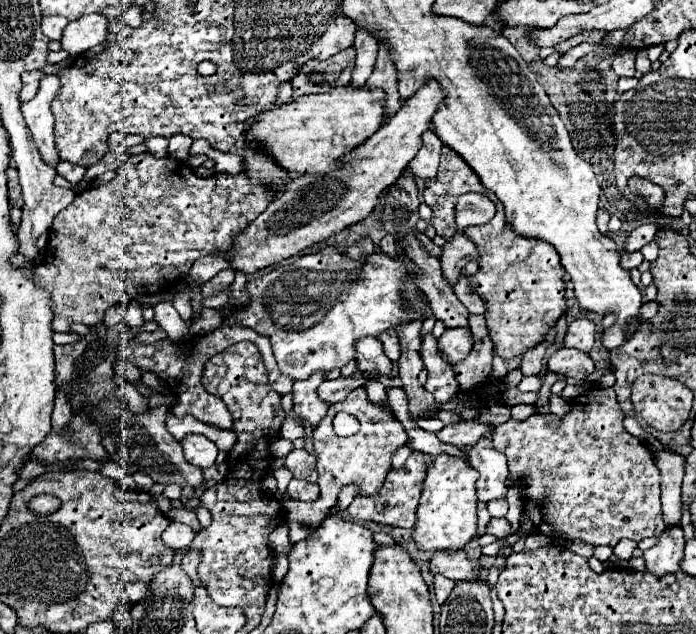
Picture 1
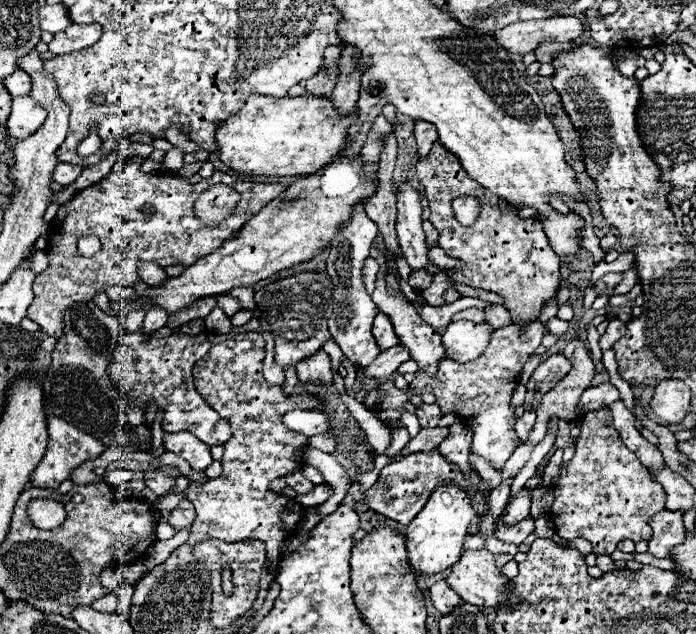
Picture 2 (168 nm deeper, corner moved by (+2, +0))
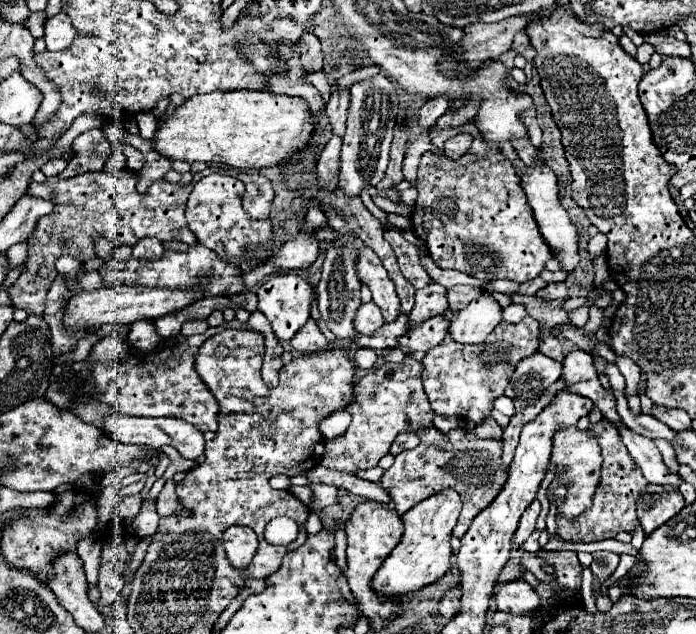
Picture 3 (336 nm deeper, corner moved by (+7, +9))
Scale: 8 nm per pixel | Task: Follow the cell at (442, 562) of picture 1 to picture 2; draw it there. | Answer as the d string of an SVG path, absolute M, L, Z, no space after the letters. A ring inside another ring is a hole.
M467 550L461 560L451 568L445 582L469 604L497 608L499 604L515 606L515 596L503 596L501 588L507 588L509 578L501 576L495 566L495 556L483 550Z

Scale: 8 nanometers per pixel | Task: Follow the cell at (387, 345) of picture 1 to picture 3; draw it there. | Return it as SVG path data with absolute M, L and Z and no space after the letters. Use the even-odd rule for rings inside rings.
M362 303L358 307L356 317L354 317L354 329L358 333L370 335L376 329L380 329L382 325L384 325L384 317L380 315L380 309L374 303Z

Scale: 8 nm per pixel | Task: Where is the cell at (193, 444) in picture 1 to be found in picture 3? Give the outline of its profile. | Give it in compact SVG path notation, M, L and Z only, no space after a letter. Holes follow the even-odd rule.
M112 411L104 417L106 433L120 441L120 443L134 443L134 445L148 445L154 449L160 449L164 445L174 447L182 457L186 459L198 459L204 453L204 435L194 425L186 423L184 419L172 419L172 417L134 417L120 411Z

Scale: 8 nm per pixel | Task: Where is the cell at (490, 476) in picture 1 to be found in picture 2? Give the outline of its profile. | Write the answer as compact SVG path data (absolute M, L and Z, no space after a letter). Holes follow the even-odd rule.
M541 322L529 324L525 328L515 328L515 324L499 328L491 334L491 340L485 352L471 362L455 362L451 358L443 358L439 364L439 372L433 380L427 380L423 372L415 372L411 388L429 386L437 398L441 414L455 412L473 430L473 446L471 452L483 460L487 460L495 470L501 470L509 460L513 450L519 444L519 438L513 430L515 410L511 408L511 394L517 386L519 372L531 352L541 344L545 328Z

